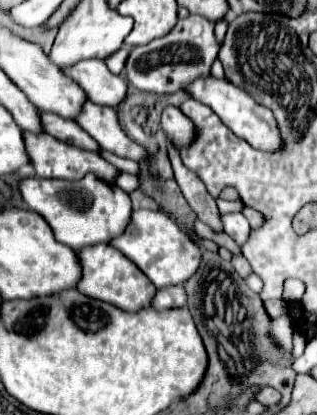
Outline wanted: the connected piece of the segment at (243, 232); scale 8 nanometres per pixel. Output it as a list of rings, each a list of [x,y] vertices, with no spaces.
[[[231,213],[231,215],[221,215],[223,223],[225,223],[225,233],[237,243],[243,245],[251,233],[251,225],[245,219],[243,213]]]

